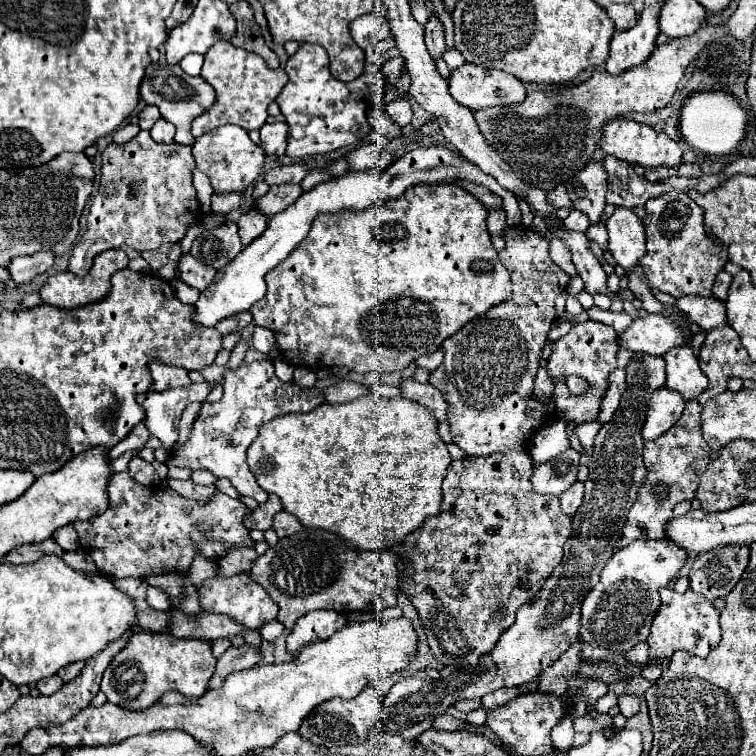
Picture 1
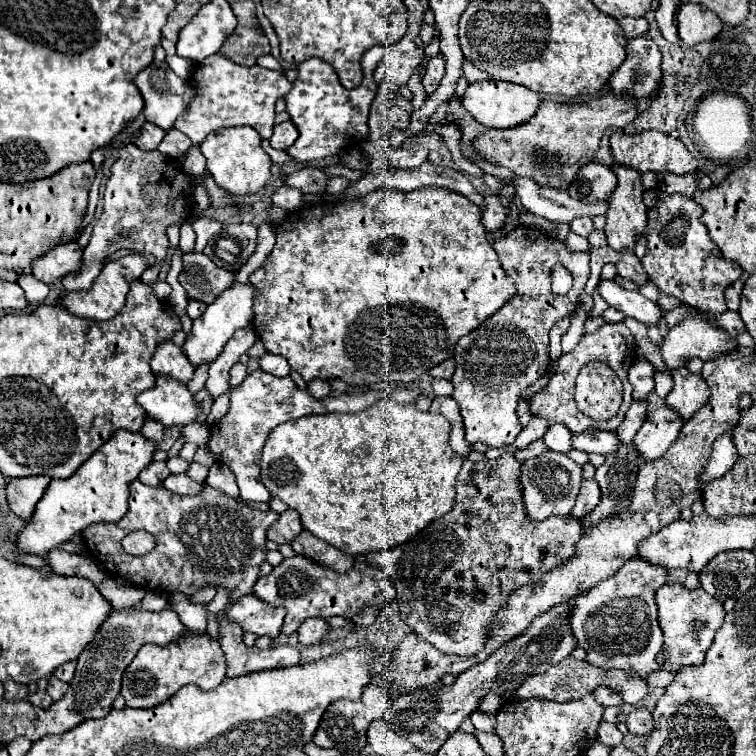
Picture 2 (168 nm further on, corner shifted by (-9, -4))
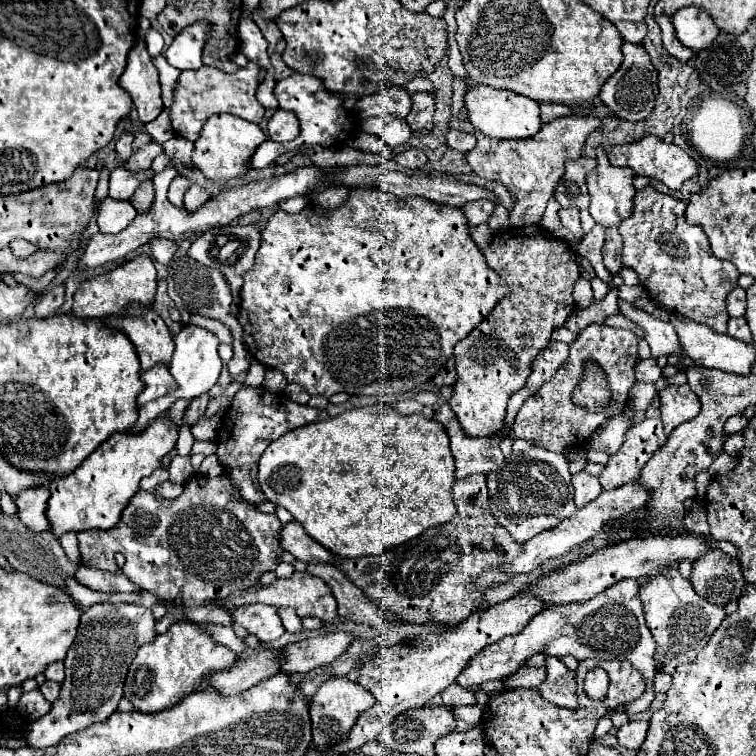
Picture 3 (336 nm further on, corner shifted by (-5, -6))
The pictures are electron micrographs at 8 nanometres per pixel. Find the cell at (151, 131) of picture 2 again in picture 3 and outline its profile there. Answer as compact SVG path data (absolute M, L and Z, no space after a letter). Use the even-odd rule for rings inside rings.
M146 143L142 145L128 161L126 161L126 169L128 171L146 171L152 167L152 161L156 155L162 153L162 147L158 143Z

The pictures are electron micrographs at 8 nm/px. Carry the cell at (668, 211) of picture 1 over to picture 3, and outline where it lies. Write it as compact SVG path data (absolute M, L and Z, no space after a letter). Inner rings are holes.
M644 187L634 195L634 209L618 231L624 247L620 263L638 273L642 287L670 313L680 313L696 323L708 325L716 333L726 333L728 311L726 295L738 285L738 269L712 255L706 233L698 225L686 223L686 203Z

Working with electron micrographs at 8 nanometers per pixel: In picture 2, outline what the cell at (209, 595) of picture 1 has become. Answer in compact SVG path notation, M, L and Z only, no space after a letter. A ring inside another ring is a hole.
M254 593L244 595L228 605L228 619L238 623L242 631L250 631L256 635L278 637L284 617L284 607L268 605L266 601L260 601Z

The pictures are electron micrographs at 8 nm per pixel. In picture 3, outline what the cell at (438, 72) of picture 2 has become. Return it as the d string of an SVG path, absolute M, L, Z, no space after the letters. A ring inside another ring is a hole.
M414 93L412 95L412 111L406 115L406 123L412 133L430 133L432 131L432 115L434 115L434 97L430 93Z

